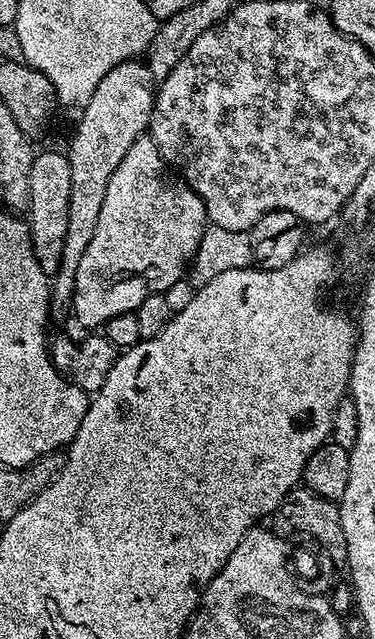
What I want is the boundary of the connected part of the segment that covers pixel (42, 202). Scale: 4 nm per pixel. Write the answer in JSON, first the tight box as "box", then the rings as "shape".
{"box":[27,152,71,275],"shape":[[[38,152],[31,163],[29,176],[29,204],[27,206],[27,224],[33,240],[35,259],[39,259],[39,267],[50,275],[60,271],[63,259],[63,247],[67,239],[67,217],[69,200],[71,199],[71,167],[69,158],[64,152]]]}

